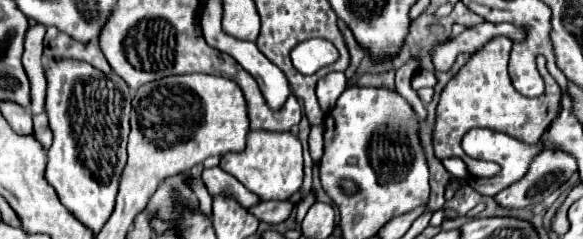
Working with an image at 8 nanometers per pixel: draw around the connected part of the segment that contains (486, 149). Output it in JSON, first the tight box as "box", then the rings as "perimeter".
{"box":[461,128,544,196],"perimeter":[[[472,128],[463,137],[461,146],[464,152],[470,157],[496,162],[500,166],[500,172],[496,176],[492,176],[492,178],[468,178],[468,184],[476,192],[480,192],[484,196],[498,194],[498,190],[504,190],[508,184],[512,184],[514,180],[522,178],[526,174],[526,168],[530,168],[530,162],[534,160],[534,156],[544,150],[544,142],[542,140],[536,142],[536,144],[526,144],[526,142],[520,142],[520,140],[508,136],[508,134],[490,130],[490,128]]]}

